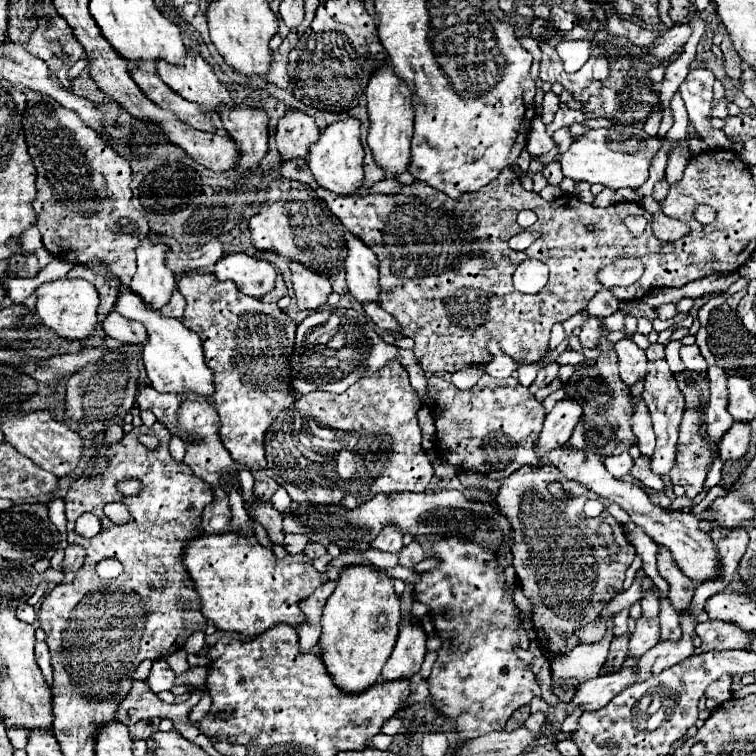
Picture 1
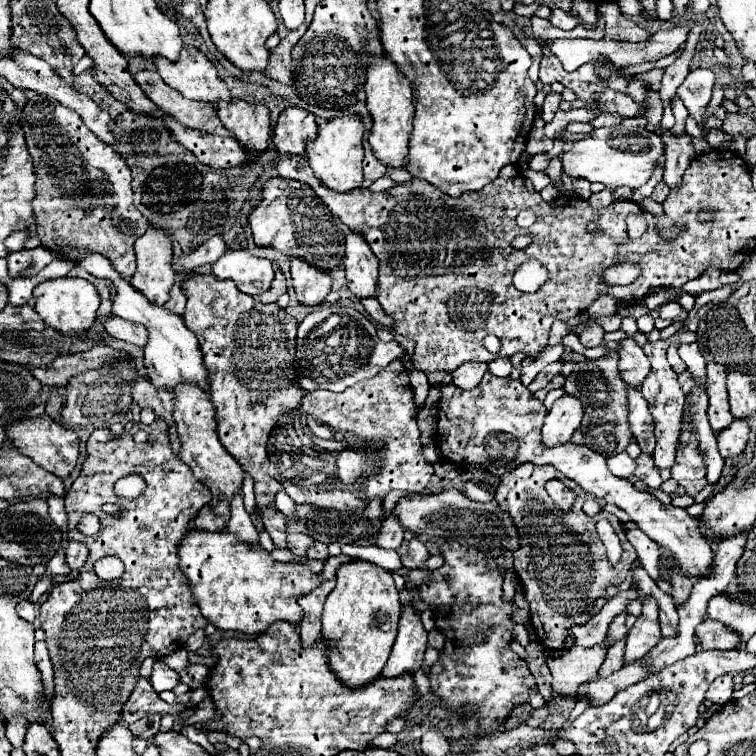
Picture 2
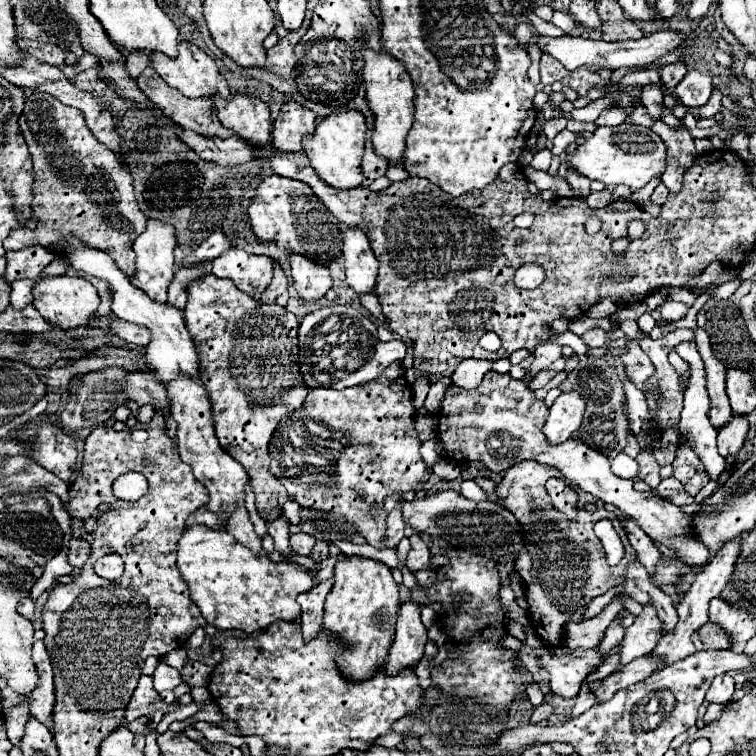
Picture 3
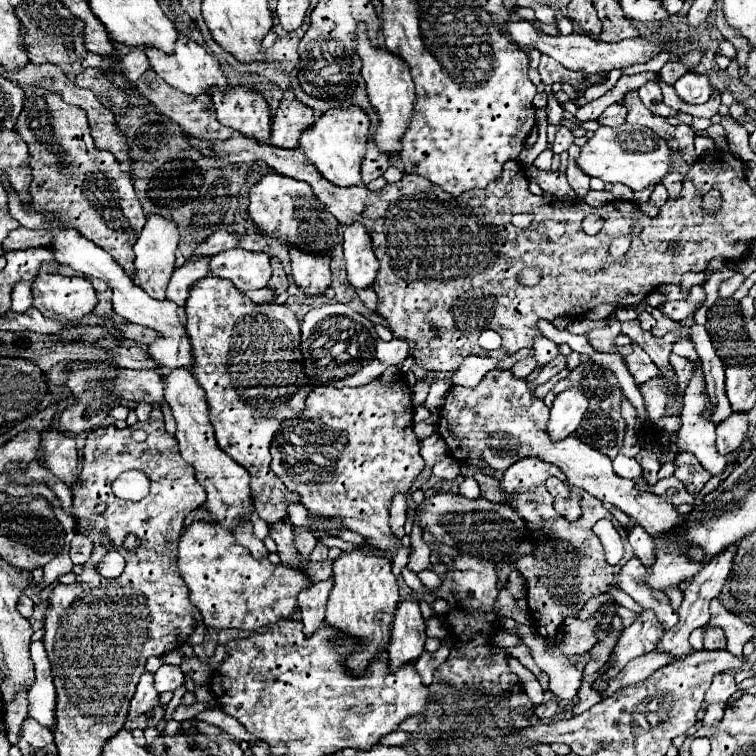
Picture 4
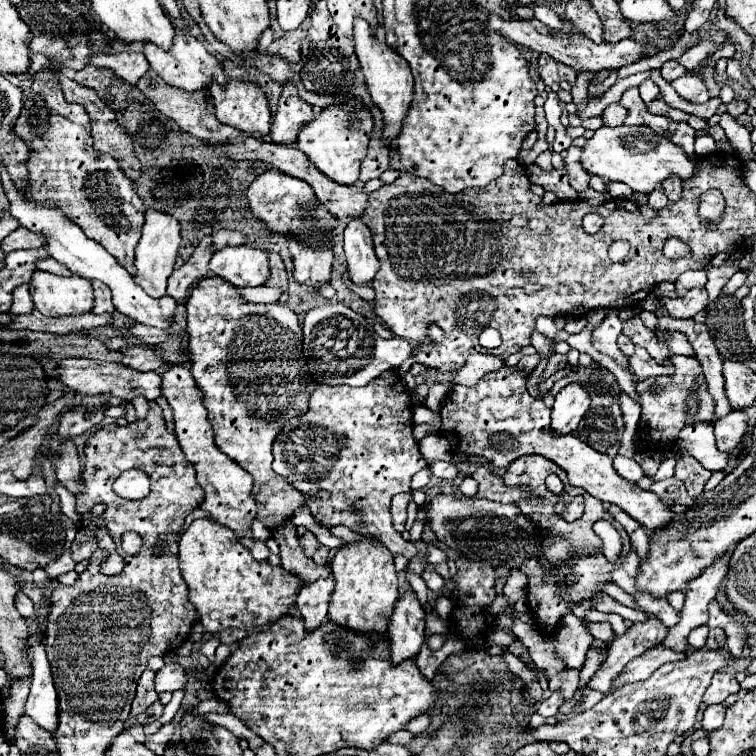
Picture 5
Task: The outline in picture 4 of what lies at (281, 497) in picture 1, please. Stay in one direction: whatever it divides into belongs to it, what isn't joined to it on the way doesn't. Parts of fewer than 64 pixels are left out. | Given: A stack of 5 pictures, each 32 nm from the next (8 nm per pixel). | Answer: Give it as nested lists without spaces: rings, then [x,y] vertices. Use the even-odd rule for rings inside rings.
[[[288,504],[288,520],[294,524],[294,526],[306,526],[310,524],[308,520],[308,510],[302,506],[302,504]]]

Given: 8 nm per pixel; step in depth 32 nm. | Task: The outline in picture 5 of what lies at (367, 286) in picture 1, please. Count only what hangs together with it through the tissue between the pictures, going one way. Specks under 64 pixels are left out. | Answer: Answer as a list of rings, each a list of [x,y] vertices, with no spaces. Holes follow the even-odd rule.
[[[352,220],[344,230],[344,254],[354,284],[368,284],[374,280],[378,258],[374,254],[372,232],[360,220]]]

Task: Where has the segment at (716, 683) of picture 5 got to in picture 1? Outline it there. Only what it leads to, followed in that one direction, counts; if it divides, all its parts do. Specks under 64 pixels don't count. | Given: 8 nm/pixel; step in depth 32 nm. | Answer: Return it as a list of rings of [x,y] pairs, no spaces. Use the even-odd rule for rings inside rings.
[[[724,674],[724,676],[720,676],[718,680],[714,680],[714,682],[708,686],[706,696],[708,696],[708,698],[714,698],[718,704],[720,704],[720,702],[726,702],[728,698],[732,698],[732,694],[730,694],[730,684],[732,684],[732,676],[730,676],[730,674]]]

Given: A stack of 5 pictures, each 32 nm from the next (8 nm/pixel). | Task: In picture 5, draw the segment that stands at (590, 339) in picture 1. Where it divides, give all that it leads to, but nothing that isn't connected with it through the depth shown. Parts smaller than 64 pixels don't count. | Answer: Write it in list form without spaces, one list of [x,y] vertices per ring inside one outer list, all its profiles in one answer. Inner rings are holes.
[[[610,310],[610,314],[604,318],[604,322],[592,330],[592,346],[612,358],[616,358],[618,364],[628,368],[628,358],[620,352],[616,338],[622,332],[622,322],[618,318],[616,310]]]

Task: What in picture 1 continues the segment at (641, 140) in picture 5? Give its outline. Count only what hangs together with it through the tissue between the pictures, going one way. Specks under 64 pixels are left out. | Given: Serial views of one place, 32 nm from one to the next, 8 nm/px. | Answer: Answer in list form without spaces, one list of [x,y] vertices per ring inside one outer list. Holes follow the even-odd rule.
[[[616,124],[610,128],[588,130],[582,138],[574,140],[572,146],[560,156],[560,168],[566,178],[574,182],[602,184],[606,188],[638,188],[648,180],[648,168],[654,154],[660,150],[662,142],[658,138],[650,138],[642,126],[632,124]]]

